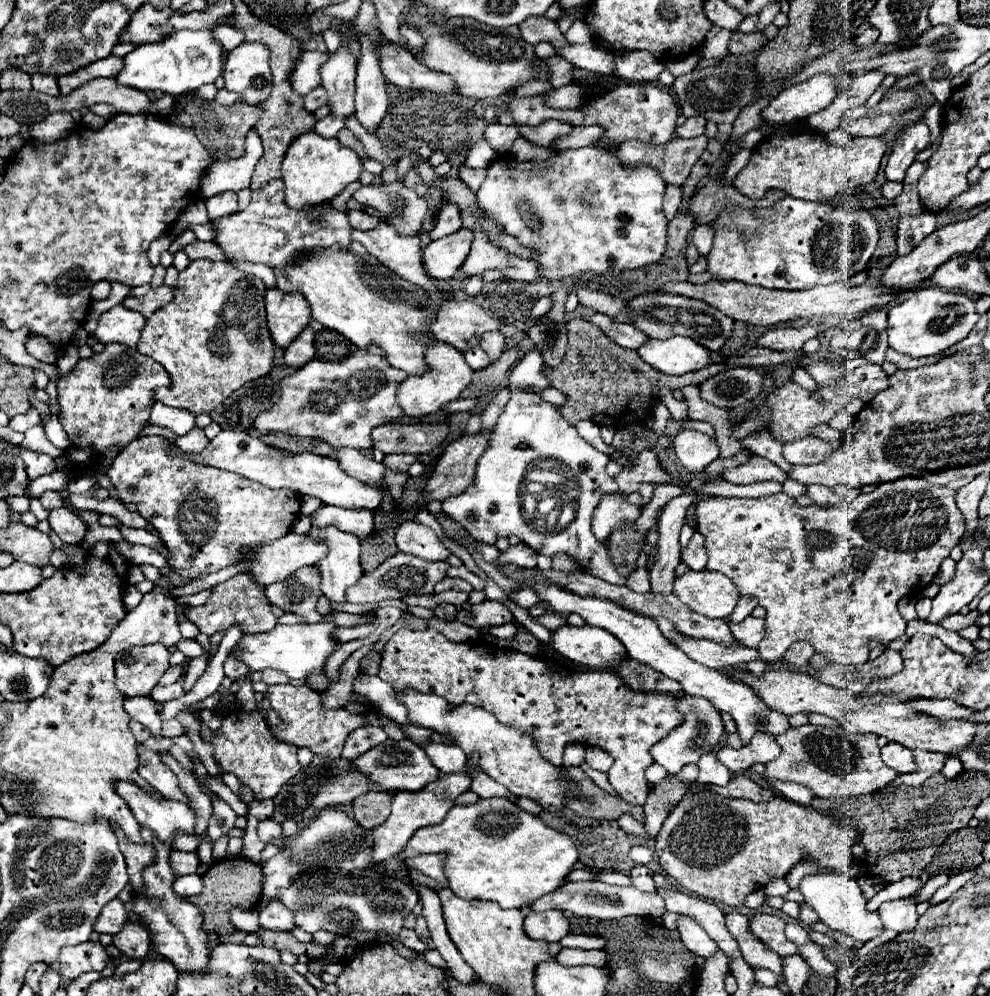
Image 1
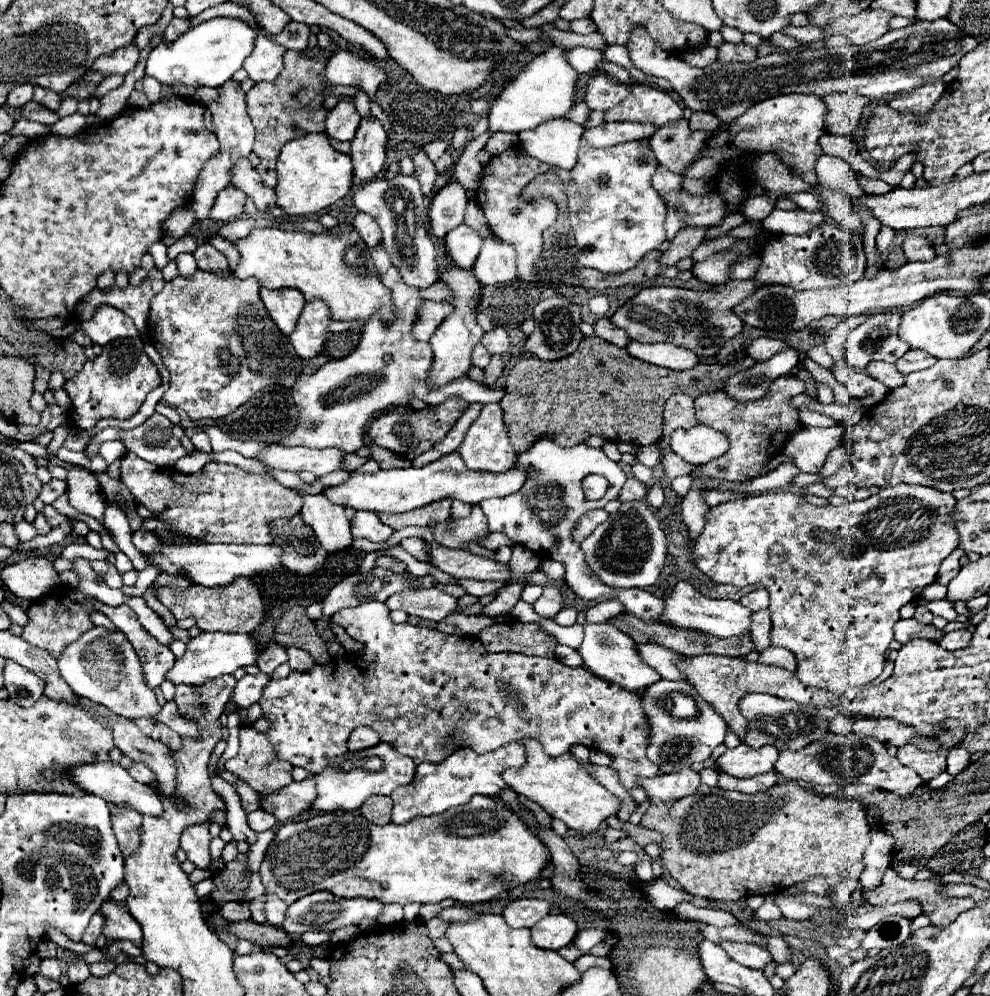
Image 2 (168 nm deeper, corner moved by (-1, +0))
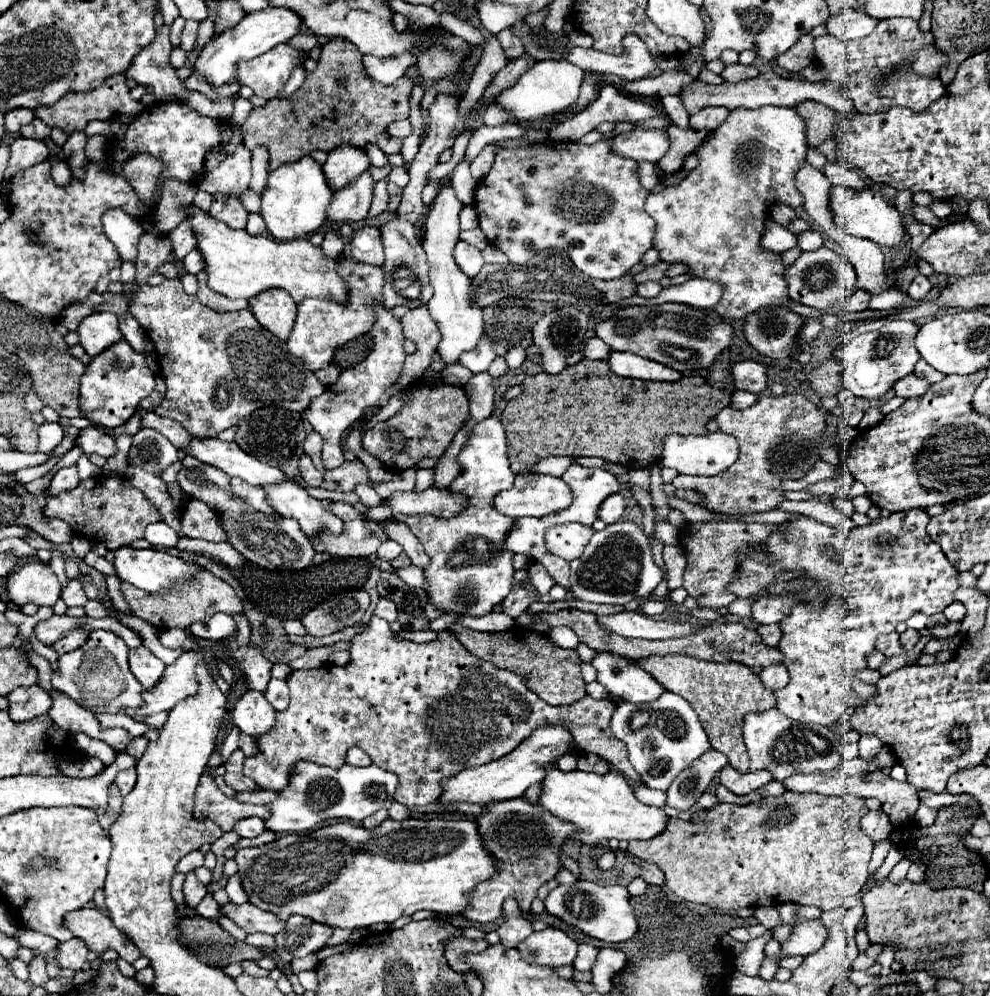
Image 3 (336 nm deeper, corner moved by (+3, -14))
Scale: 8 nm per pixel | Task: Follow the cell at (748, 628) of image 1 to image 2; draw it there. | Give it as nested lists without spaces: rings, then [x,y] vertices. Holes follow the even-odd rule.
[[[677,582],[673,592],[665,598],[663,616],[659,616],[661,622],[667,622],[677,628],[693,628],[701,632],[709,632],[719,638],[731,638],[739,634],[747,634],[751,626],[751,612],[743,608],[739,602],[733,600],[715,600],[703,596],[699,590],[695,590],[689,582]]]

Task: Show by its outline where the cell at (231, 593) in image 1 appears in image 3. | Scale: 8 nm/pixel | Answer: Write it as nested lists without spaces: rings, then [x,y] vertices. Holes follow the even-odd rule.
[[[211,572],[203,574],[203,578],[199,578],[199,582],[195,582],[195,586],[183,586],[183,590],[171,590],[167,594],[143,594],[139,588],[121,582],[121,590],[131,606],[131,610],[135,612],[135,616],[139,616],[141,620],[153,624],[159,630],[165,628],[189,628],[193,622],[199,622],[203,618],[211,618],[217,612],[235,616],[235,614],[243,614],[243,602],[241,598],[235,594],[235,590],[223,582],[221,578],[213,576]]]

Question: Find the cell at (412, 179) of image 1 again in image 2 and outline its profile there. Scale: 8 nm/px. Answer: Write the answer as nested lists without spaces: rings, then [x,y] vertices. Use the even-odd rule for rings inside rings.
[[[419,148],[417,154],[413,156],[413,164],[415,164],[413,176],[419,180],[421,192],[423,194],[431,194],[433,184],[437,180],[437,170],[435,170],[435,164],[429,160],[429,156],[423,152],[423,148]]]

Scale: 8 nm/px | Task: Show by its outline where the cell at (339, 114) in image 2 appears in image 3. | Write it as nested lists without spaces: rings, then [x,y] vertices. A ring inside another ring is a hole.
[[[339,144],[329,152],[329,158],[323,164],[323,170],[331,188],[339,190],[347,186],[347,182],[357,178],[367,166],[369,166],[369,158],[359,146]]]

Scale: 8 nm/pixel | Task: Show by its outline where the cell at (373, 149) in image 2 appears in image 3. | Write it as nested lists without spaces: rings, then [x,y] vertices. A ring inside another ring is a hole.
[[[367,168],[359,178],[335,192],[335,198],[327,210],[327,220],[331,224],[353,224],[363,220],[369,212],[375,184],[377,180],[371,176],[371,170]]]

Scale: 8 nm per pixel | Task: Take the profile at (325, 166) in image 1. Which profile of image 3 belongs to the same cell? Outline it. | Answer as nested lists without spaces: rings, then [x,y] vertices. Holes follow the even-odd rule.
[[[303,156],[297,162],[283,164],[273,170],[267,178],[267,186],[261,196],[261,216],[267,224],[267,230],[277,240],[305,238],[307,234],[319,230],[327,220],[327,206],[333,200],[333,190],[323,174],[323,166],[311,156]]]

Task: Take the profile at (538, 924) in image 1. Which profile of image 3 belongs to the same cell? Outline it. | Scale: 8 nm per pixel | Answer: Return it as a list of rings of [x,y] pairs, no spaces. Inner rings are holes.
[[[545,928],[541,932],[533,932],[531,938],[523,940],[517,946],[517,950],[523,960],[533,966],[559,968],[573,964],[577,954],[577,942],[569,938],[563,930]]]

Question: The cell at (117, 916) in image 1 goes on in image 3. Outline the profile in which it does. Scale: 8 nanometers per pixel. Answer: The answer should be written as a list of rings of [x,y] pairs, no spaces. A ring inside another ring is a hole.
[[[71,938],[57,948],[57,962],[61,968],[71,968],[71,970],[83,970],[87,962],[87,944],[81,938]]]

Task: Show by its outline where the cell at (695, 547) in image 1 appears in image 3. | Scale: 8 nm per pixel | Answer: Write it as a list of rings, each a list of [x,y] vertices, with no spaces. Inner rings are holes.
[[[761,394],[757,402],[745,410],[723,408],[715,416],[721,432],[727,432],[739,442],[737,462],[723,470],[723,474],[701,478],[701,476],[677,476],[673,486],[677,490],[695,490],[701,494],[701,504],[709,512],[727,508],[727,514],[753,514],[773,510],[783,500],[781,478],[799,476],[803,478],[813,464],[819,460],[815,440],[825,430],[825,418],[815,404],[803,394]]]

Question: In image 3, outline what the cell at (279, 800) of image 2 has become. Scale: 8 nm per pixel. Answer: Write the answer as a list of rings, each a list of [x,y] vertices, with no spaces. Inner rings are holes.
[[[209,768],[201,776],[199,794],[195,798],[195,814],[199,814],[199,818],[211,818],[213,822],[219,822],[221,830],[225,832],[231,830],[239,818],[257,816],[261,820],[267,820],[271,816],[267,806],[245,804],[245,802],[225,796],[213,782]]]

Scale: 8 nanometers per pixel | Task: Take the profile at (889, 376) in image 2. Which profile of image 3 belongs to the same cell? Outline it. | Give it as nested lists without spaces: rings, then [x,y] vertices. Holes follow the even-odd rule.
[[[911,374],[911,376],[905,376],[899,382],[895,382],[893,388],[891,388],[891,392],[895,396],[915,398],[915,396],[923,396],[927,392],[927,388],[929,388],[929,382],[925,382],[925,380],[921,380],[921,378],[917,378],[917,376]]]

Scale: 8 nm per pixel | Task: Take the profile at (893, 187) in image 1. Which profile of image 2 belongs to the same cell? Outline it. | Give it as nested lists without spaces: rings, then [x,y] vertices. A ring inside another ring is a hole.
[[[865,176],[859,178],[859,186],[863,188],[865,194],[887,194],[891,190],[891,186],[885,184],[883,180],[879,180],[879,178],[865,178]]]

